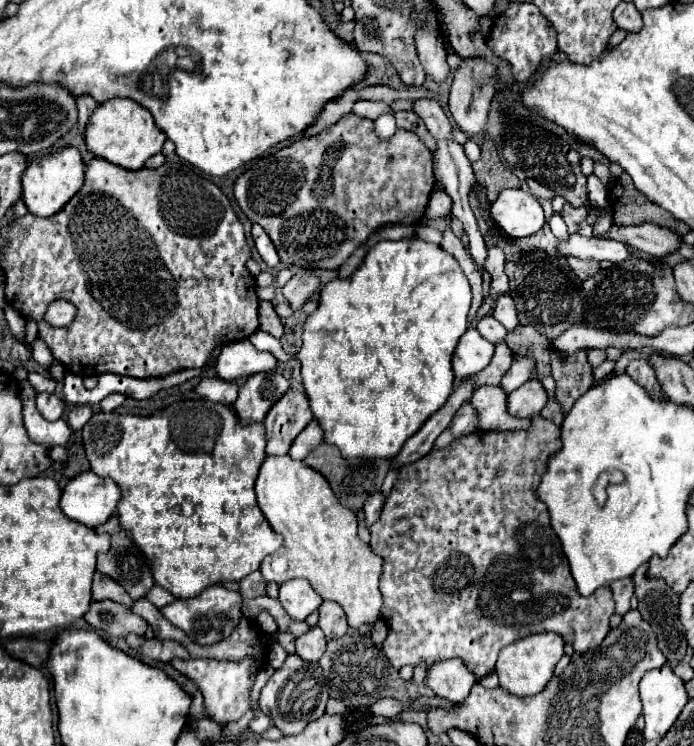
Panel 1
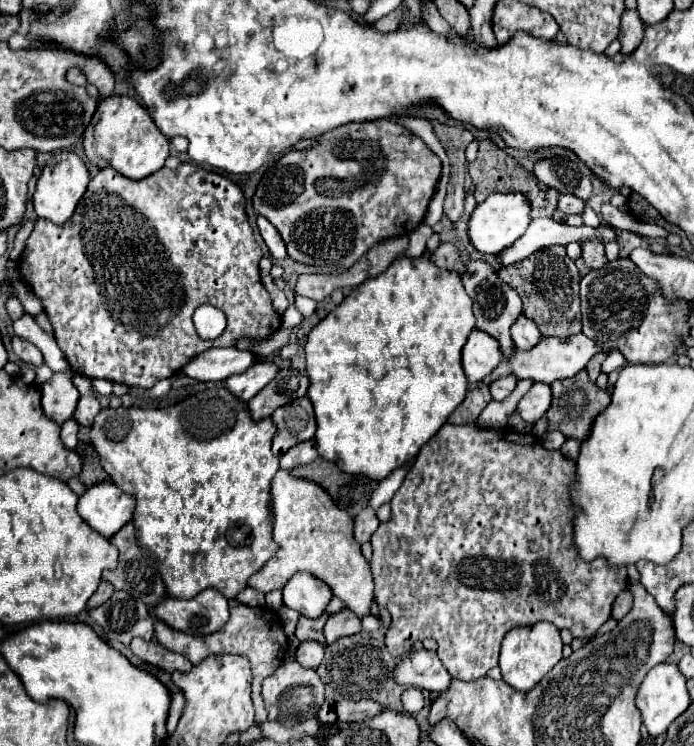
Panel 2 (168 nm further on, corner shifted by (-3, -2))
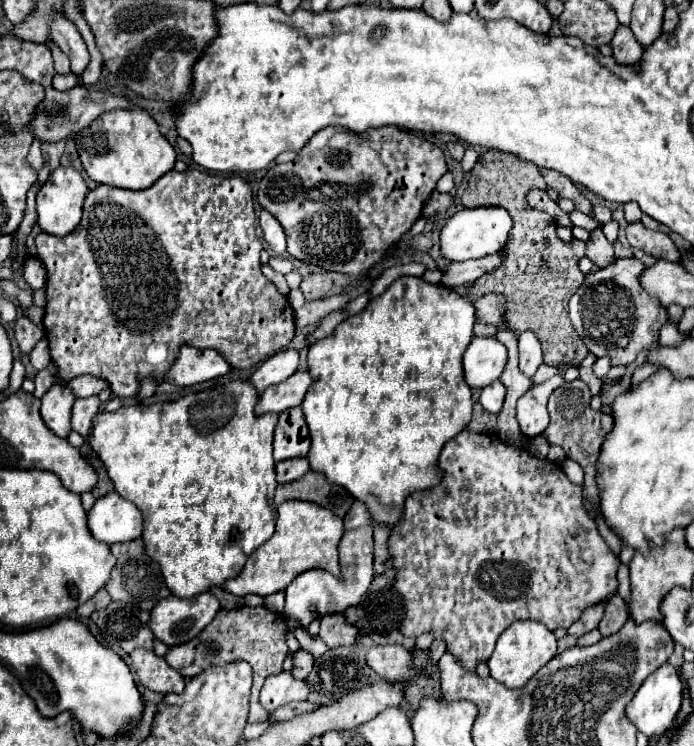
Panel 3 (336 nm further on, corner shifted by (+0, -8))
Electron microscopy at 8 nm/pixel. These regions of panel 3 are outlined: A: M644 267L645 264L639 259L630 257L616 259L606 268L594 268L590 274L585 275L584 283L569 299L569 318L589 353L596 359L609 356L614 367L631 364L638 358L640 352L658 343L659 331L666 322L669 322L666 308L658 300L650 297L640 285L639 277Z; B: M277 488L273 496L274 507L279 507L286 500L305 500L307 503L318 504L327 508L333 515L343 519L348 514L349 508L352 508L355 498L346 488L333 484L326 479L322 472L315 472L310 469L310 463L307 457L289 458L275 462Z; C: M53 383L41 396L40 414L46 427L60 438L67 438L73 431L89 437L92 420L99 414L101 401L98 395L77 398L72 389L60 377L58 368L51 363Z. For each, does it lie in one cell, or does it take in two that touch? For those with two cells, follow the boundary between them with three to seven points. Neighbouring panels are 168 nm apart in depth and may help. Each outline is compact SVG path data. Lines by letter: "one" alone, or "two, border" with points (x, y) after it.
A: one
B: two, border (310, 470), (297, 479), (277, 484)
C: two, border (76, 397), (70, 413), (71, 430)

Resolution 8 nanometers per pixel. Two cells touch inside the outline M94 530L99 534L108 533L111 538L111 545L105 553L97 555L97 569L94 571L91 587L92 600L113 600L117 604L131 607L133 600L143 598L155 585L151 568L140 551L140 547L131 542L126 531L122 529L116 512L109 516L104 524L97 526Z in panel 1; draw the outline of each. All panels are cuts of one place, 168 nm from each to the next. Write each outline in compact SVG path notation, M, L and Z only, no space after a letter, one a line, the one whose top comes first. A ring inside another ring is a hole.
M113 513L104 524L97 526L94 530L99 534L108 533L111 538L109 550L97 555L96 568L106 576L110 576L110 578L118 582L118 584L121 584L133 600L143 598L155 585L151 568L149 564L147 564L147 560L145 560L142 551L140 551L140 547L136 546L134 542L131 542L126 531L122 529L117 513Z
M98 569L94 571L91 597L93 601L113 600L113 602L127 607L131 607L133 603L133 599L130 598L121 584L118 584Z

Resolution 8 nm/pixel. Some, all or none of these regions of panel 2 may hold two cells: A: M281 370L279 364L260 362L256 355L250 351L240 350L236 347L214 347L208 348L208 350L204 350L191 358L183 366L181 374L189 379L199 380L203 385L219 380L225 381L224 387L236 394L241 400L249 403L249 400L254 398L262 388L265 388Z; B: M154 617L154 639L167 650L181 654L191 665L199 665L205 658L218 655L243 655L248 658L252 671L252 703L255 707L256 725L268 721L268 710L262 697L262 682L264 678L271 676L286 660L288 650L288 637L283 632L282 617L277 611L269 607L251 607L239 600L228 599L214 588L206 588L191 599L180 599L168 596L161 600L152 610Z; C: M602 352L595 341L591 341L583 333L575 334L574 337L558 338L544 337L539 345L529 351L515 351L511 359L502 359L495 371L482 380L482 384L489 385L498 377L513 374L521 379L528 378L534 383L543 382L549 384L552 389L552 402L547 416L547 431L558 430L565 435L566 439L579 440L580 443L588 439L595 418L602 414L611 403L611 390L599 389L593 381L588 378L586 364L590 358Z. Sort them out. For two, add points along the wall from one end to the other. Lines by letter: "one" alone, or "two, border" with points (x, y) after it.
A: two, border (258, 359), (247, 369), (241, 373), (231, 375), (225, 381)
B: two, border (228, 599), (227, 620), (207, 635), (192, 635), (178, 631), (154, 619)
C: two, border (585, 369), (580, 369), (571, 377), (557, 379), (549, 384)

